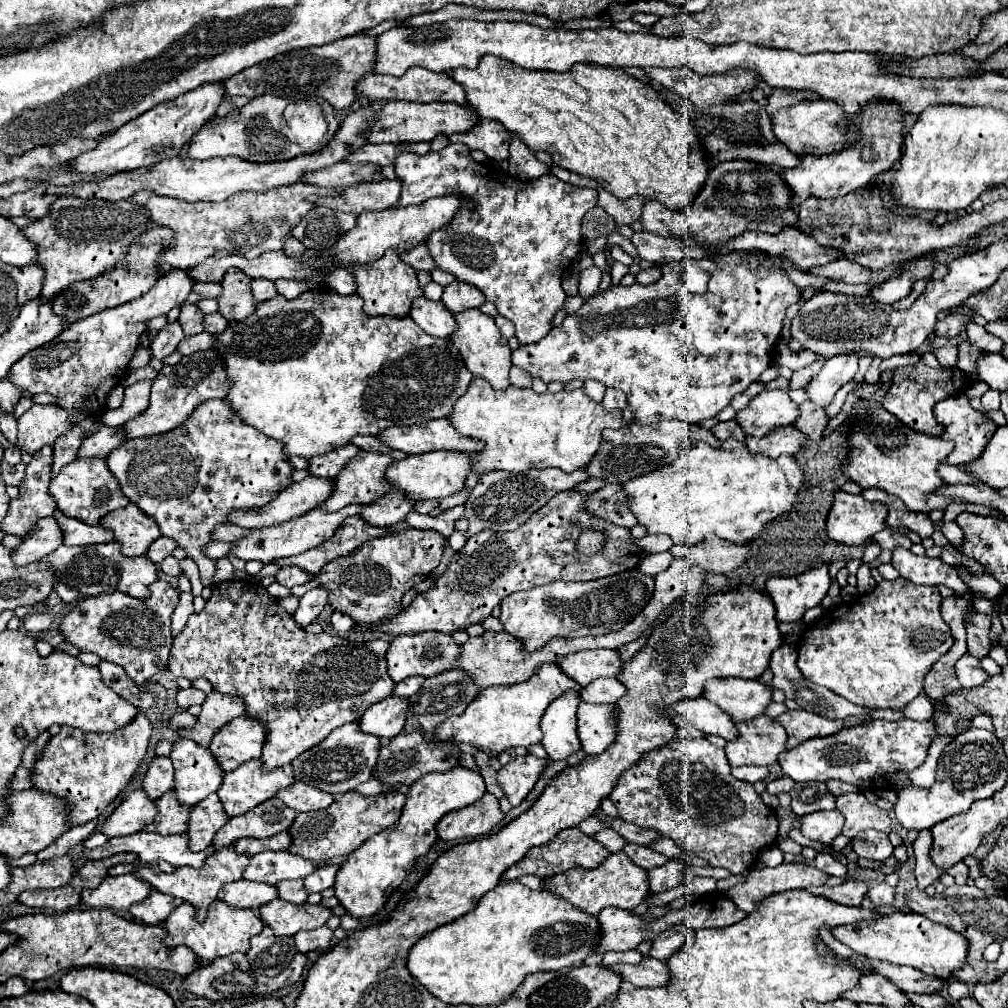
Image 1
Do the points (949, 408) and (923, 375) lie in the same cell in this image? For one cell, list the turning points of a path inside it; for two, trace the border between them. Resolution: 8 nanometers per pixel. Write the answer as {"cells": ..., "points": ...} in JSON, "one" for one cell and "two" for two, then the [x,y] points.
{"cells":"two","points":[[942,436],[945,427],[943,424],[938,423],[938,420],[935,418],[934,407],[944,399],[964,394]]}

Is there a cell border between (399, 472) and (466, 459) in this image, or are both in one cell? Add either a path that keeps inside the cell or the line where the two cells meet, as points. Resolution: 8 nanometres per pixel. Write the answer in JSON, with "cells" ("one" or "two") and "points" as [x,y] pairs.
{"cells":"one","points":[[433,469]]}

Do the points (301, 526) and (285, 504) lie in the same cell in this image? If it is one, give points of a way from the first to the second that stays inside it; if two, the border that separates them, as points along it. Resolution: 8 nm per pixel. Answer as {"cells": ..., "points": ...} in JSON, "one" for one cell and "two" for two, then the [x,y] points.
{"cells":"two","points":[[251,530],[275,527],[320,507]]}

